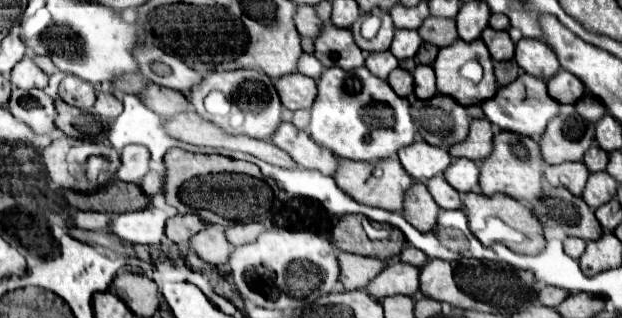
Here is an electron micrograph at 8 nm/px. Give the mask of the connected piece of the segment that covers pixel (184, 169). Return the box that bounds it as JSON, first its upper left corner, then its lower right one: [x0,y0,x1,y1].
[163,149,207,213]

